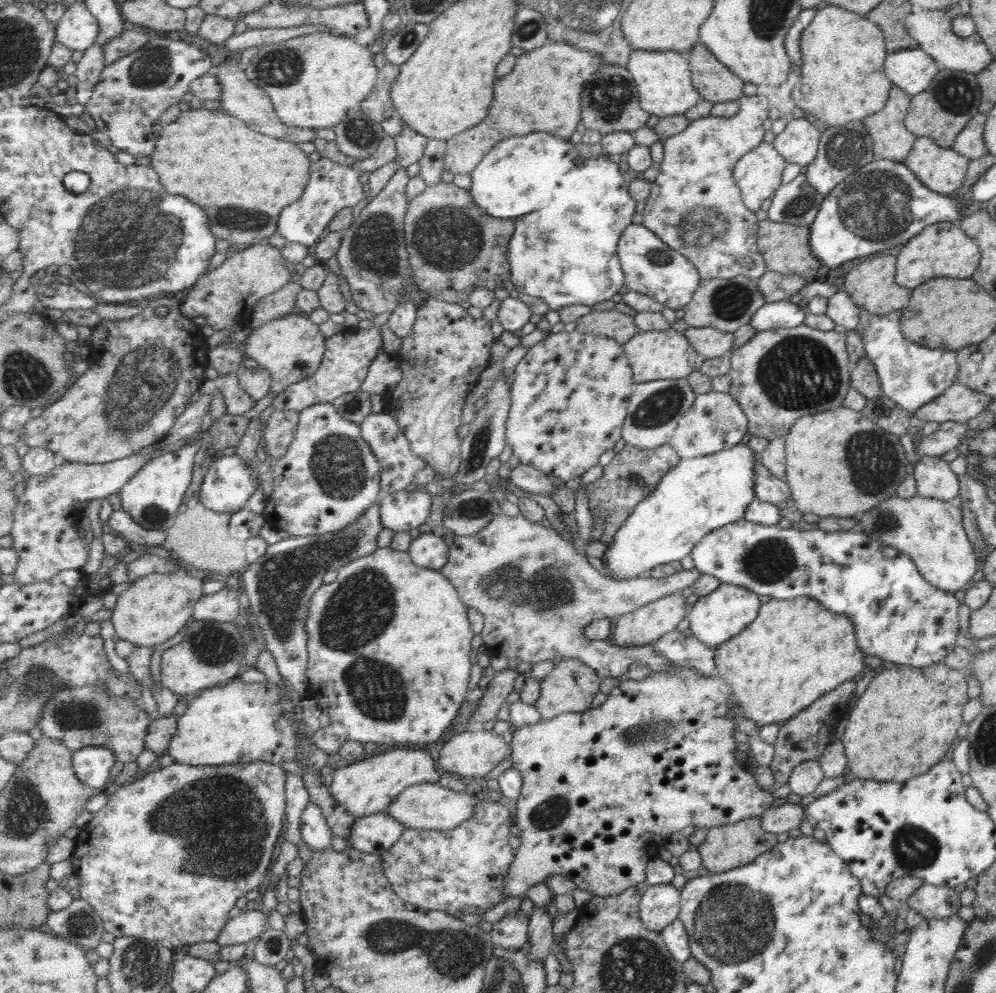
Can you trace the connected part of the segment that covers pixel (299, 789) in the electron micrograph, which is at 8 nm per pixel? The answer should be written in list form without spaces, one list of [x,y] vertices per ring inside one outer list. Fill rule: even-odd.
[[[288,773],[288,805],[287,816],[289,825],[286,838],[298,847],[304,844],[303,814],[311,803],[311,794],[301,774]]]

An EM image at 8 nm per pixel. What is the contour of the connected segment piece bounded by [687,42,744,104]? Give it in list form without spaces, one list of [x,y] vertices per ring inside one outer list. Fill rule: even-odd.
[[[700,42],[688,52],[690,64],[694,64],[694,88],[702,92],[702,100],[708,102],[736,101],[742,94],[741,77],[734,73],[727,65],[722,64]]]

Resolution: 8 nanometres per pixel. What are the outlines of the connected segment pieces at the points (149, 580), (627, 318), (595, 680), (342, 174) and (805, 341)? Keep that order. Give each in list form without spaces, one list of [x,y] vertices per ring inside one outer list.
[[[185,568],[167,573],[154,573],[139,578],[132,586],[118,596],[117,607],[110,612],[113,625],[120,640],[128,640],[140,647],[156,647],[176,638],[194,617],[197,606],[204,596],[204,581],[192,576]]]
[[[617,309],[594,311],[588,316],[583,316],[582,320],[577,322],[576,330],[614,337],[624,344],[642,332],[637,325],[635,316],[624,314],[624,312],[620,312]]]
[[[559,660],[556,662],[555,669],[543,680],[541,697],[535,705],[542,713],[544,720],[553,719],[569,712],[590,710],[590,706],[596,700],[596,694],[600,694],[600,684],[603,680],[601,674],[583,660]]]
[[[322,158],[313,164],[313,179],[302,200],[285,209],[279,222],[279,234],[290,243],[300,243],[304,246],[314,246],[326,235],[330,222],[344,208],[355,207],[364,197],[364,182],[362,172],[358,167],[344,165],[330,158]]]
[[[804,323],[794,328],[778,327],[762,332],[756,333],[750,340],[746,341],[742,346],[730,352],[731,367],[727,375],[731,380],[731,387],[729,390],[730,396],[736,397],[740,402],[742,409],[749,419],[748,431],[751,436],[761,436],[767,438],[769,441],[778,436],[783,436],[788,431],[788,428],[798,420],[801,416],[816,415],[820,412],[826,412],[839,408],[843,404],[844,397],[850,389],[850,375],[852,364],[850,363],[850,356],[845,350],[845,333],[838,333],[835,331],[822,331],[816,328],[811,328]]]

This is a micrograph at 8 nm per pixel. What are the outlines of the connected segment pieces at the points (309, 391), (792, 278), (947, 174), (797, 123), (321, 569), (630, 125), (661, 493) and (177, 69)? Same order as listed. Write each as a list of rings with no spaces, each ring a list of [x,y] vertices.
[[[380,326],[372,329],[347,328],[332,338],[328,337],[328,352],[320,370],[302,382],[291,384],[275,397],[276,410],[302,412],[317,404],[334,403],[349,392],[359,391],[368,378],[372,363],[384,351],[384,338]]]
[[[767,271],[757,280],[758,288],[763,294],[766,303],[786,301],[801,289],[807,280],[799,275],[780,275],[780,273]]]
[[[918,137],[903,164],[928,189],[950,196],[964,186],[970,161],[952,148],[940,147],[927,137]]]
[[[803,118],[791,120],[774,140],[773,146],[786,163],[804,167],[817,156],[822,133]]]
[[[381,500],[376,503],[358,522],[340,532],[329,532],[318,536],[300,536],[282,539],[280,542],[269,545],[265,555],[248,566],[243,575],[243,591],[247,593],[251,601],[251,610],[258,616],[258,624],[262,626],[266,634],[267,649],[274,656],[281,675],[288,681],[288,684],[303,696],[312,690],[310,681],[310,633],[308,633],[308,620],[310,620],[310,608],[312,608],[312,597],[316,591],[325,585],[325,576],[330,572],[339,571],[358,560],[374,554],[381,546],[379,538],[386,529],[382,522]]]
[[[604,64],[598,74],[586,84],[582,98],[584,125],[587,129],[598,130],[604,136],[618,132],[634,132],[646,127],[652,118],[641,105],[640,87],[629,67]]]
[[[742,443],[724,451],[696,458],[681,459],[668,475],[662,479],[654,494],[643,500],[630,516],[624,527],[618,531],[616,540],[608,545],[605,552],[605,566],[614,578],[630,579],[644,577],[662,564],[677,563],[691,556],[694,546],[700,543],[709,532],[726,527],[730,523],[744,519],[748,506],[756,500],[754,494],[756,452]]]
[[[155,36],[146,46],[138,52],[125,56],[106,67],[102,73],[100,82],[96,85],[93,99],[86,105],[86,109],[97,123],[97,130],[110,137],[114,146],[123,152],[130,153],[136,158],[152,157],[158,150],[160,136],[154,132],[154,125],[158,124],[164,112],[170,110],[170,106],[180,104],[182,98],[191,90],[195,80],[211,74],[215,70],[213,56],[206,52],[202,46],[194,46],[186,39],[173,40]]]

